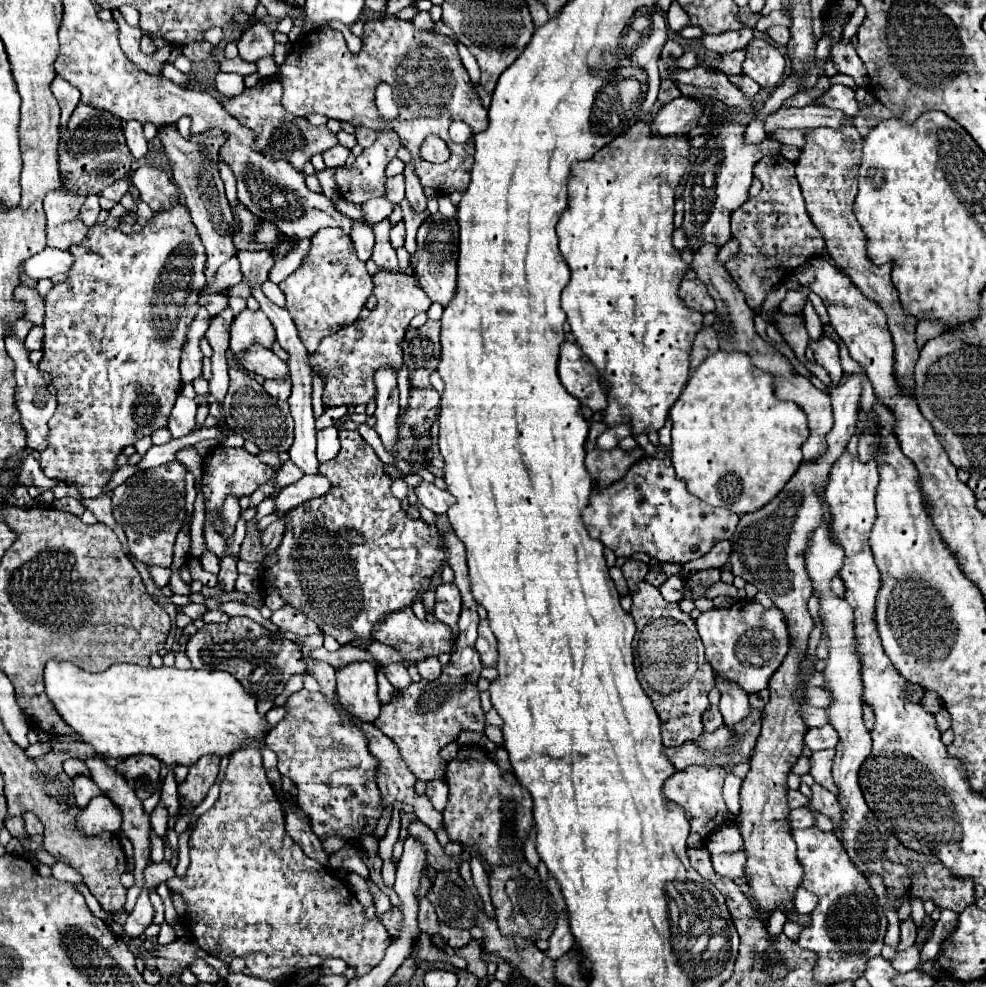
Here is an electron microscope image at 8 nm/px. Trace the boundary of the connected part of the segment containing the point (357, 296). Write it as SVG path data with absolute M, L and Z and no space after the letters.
M321 228L311 238L311 252L301 268L283 280L279 288L287 298L285 308L299 330L301 342L313 354L325 336L337 332L341 324L351 324L359 318L373 292L373 280L367 274L365 262L357 258L351 238L341 228Z

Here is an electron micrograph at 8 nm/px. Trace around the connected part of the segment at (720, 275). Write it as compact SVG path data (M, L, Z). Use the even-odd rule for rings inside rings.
M705 244L699 250L699 254L693 258L691 266L697 272L697 276L701 278L701 282L705 282L711 298L715 300L715 314L717 314L717 318L713 322L713 330L719 336L719 348L723 352L745 352L745 354L749 354L755 368L759 368L763 372L769 372L775 378L775 382L773 382L775 396L779 400L785 400L785 402L795 402L805 412L805 416L807 416L811 436L803 444L803 458L811 460L811 458L821 456L825 452L825 434L833 426L833 414L831 414L829 394L817 390L805 376L801 376L799 372L795 372L795 368L791 366L791 362L783 354L779 354L771 344L767 344L755 332L755 324L753 324L753 316L755 314L747 306L743 292L739 288L735 288L737 284L733 284L733 278L729 276L729 272L719 264L719 260L717 260L717 248L713 248L711 244Z

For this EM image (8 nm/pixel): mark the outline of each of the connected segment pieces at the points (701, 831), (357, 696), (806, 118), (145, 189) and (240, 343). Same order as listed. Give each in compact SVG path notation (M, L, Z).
M689 766L681 772L675 772L669 780L663 784L663 798L681 806L689 814L689 824L691 832L687 838L689 848L699 848L705 844L707 836L721 828L725 822L731 822L731 816L725 808L723 796L721 796L721 786L725 780L725 768L703 768L703 766Z
M353 662L337 670L337 698L361 722L375 722L381 712L377 698L377 670L371 662Z
M805 106L805 108L779 108L777 112L765 116L765 132L773 134L775 130L791 130L791 128L841 128L845 120L853 122L851 116L845 116L841 110L825 108L825 106Z
M139 166L131 174L131 184L139 190L141 200L147 202L153 212L159 212L161 208L173 208L173 204L179 200L177 186L171 182L171 178L153 166Z
M243 310L231 324L231 352L241 354L249 344L255 342L271 348L275 342L275 328L261 310Z

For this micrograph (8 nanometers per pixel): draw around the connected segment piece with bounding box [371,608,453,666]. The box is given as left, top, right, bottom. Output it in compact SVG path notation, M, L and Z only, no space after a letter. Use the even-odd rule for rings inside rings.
M403 608L401 612L395 612L393 616L385 618L381 624L377 624L377 628L373 630L373 640L387 644L391 648L395 648L401 654L401 664L403 666L411 666L417 660L423 658L431 658L431 656L439 656L443 652L451 652L453 648L453 638L451 638L451 630L449 626L445 626L443 622L427 622L427 620L419 620L411 608Z

